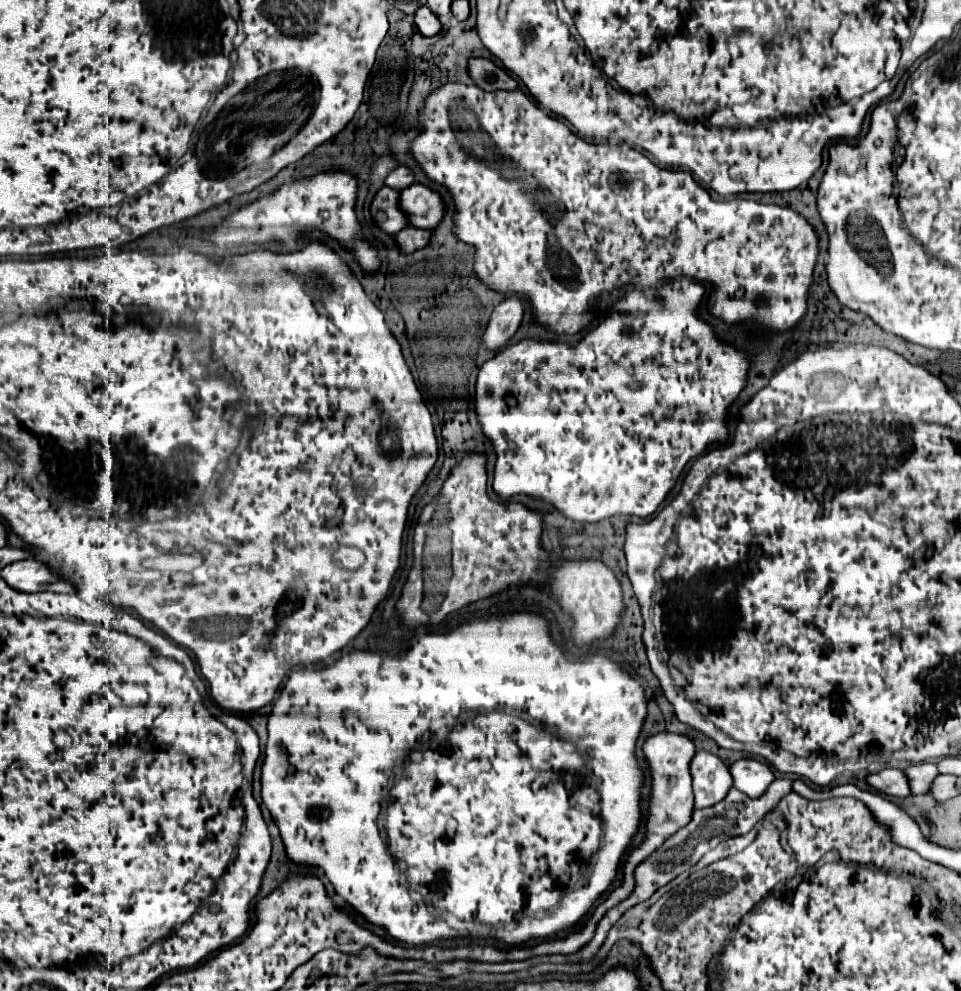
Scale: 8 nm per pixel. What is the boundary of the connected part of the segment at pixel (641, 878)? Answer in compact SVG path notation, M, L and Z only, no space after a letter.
M774 779L772 785L770 785L770 789L768 789L762 797L758 797L758 799L750 799L750 797L746 797L744 793L740 793L738 789L732 787L732 789L728 791L728 795L726 795L720 803L716 803L714 807L706 807L706 809L694 811L694 813L692 813L692 821L690 821L686 827L682 827L682 829L676 831L672 837L668 837L668 841L664 841L652 855L648 855L648 857L634 869L636 889L630 893L628 901L622 901L620 905L612 907L612 909L598 921L598 927L596 927L596 933L594 933L594 937L592 937L592 943L586 943L580 951L576 951L576 957L580 959L580 961L576 961L576 963L588 961L588 959L598 951L598 947L602 945L602 941L604 941L604 937L606 937L610 925L612 925L626 909L634 907L636 903L646 901L658 887L666 885L668 881L672 881L672 879L678 877L680 873L688 871L692 865L698 863L698 859L700 859L706 851L714 849L718 843L726 841L728 837L748 833L748 831L750 831L750 829L752 829L752 827L754 827L754 825L756 825L784 795L788 795L788 793L792 791L790 785L792 785L792 779Z

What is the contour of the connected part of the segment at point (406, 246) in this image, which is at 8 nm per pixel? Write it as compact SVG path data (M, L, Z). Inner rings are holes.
M404 227L400 233L394 235L394 241L400 249L400 253L414 253L422 247L426 247L428 239L430 239L430 233L432 231L426 231L426 229L416 229L416 227Z

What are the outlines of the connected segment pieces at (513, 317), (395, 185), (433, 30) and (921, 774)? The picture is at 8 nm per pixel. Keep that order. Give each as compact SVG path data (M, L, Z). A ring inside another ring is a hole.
M510 297L506 299L504 303L500 303L490 321L488 321L488 327L484 331L484 347L492 353L496 353L498 349L502 349L510 339L512 335L516 333L522 317L524 317L524 301L518 299L518 297Z
M396 167L384 179L384 185L388 185L390 189L396 189L396 191L402 191L404 187L408 187L412 183L414 183L414 177L412 177L412 173L406 167Z
M420 7L414 15L414 23L418 27L418 31L426 37L436 35L440 31L440 21L436 21L436 15L428 9L428 7Z
M920 763L920 765L912 765L912 767L904 769L904 775L908 777L912 793L922 795L922 793L928 793L930 783L938 775L938 769L934 763Z

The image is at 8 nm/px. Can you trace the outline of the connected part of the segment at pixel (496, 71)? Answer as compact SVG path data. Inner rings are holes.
M470 57L468 59L468 75L484 91L498 91L498 89L516 89L516 81L510 77L506 69L500 69L496 63L484 57Z

